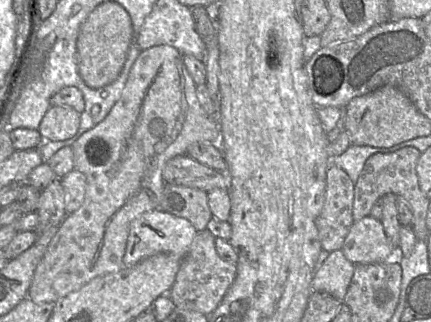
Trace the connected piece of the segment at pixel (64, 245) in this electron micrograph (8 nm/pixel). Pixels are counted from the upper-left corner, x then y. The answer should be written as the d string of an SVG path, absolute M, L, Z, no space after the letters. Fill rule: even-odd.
M158 45L139 53L122 93L110 112L71 145L74 169L82 172L86 178L84 201L76 211L66 215L51 239L34 271L27 294L29 299L35 303L56 303L92 279L124 268L123 256L131 222L145 212L161 210L165 186L162 172L167 161L178 155L186 155L193 143L218 144L220 140L218 119L208 116L202 108L196 88L183 62L183 54L176 48Z

